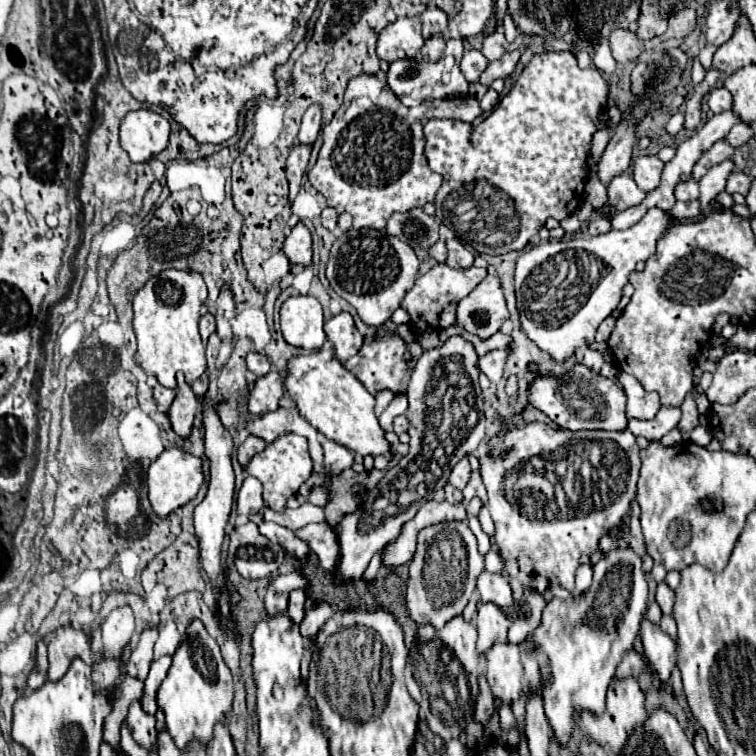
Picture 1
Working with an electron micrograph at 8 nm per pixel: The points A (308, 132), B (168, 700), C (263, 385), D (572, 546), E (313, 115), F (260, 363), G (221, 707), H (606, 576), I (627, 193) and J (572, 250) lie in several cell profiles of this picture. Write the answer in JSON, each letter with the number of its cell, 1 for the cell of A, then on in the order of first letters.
{"A":1,"B":2,"C":3,"D":4,"E":1,"F":5,"G":2,"H":6,"I":7,"J":8}

